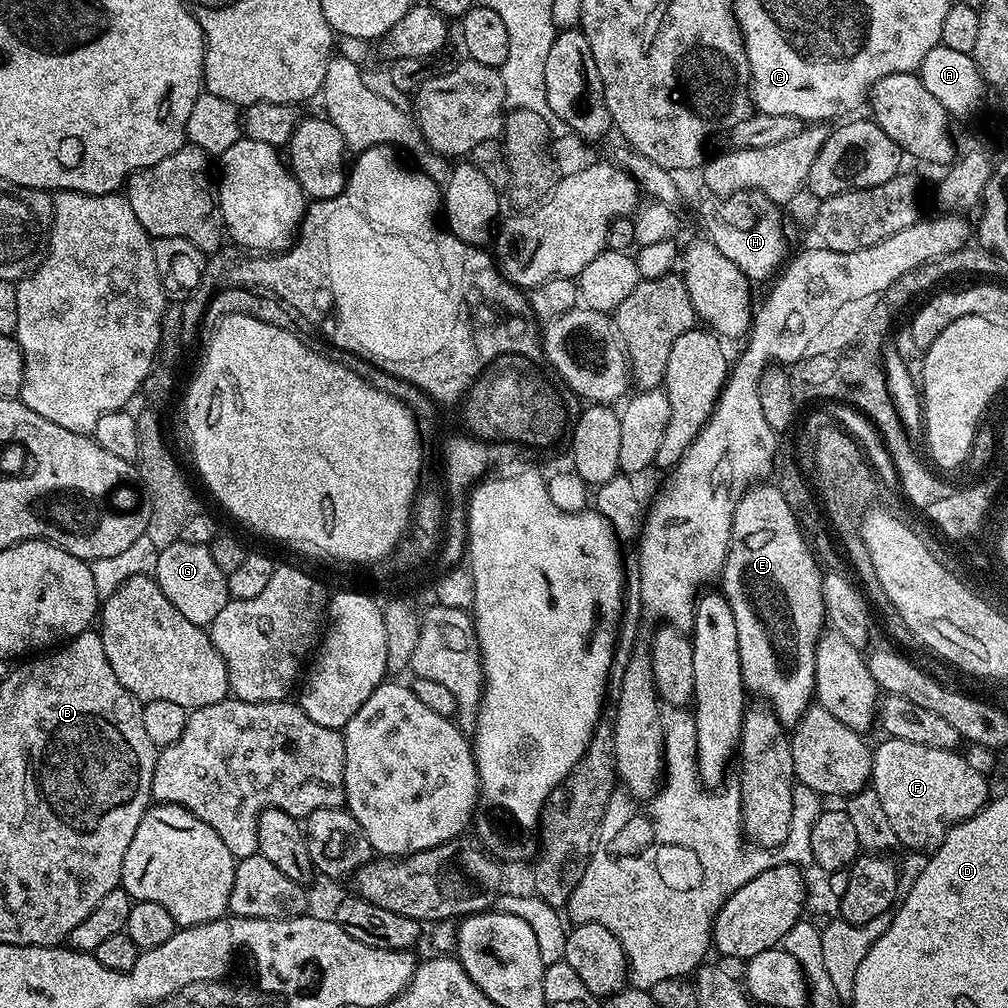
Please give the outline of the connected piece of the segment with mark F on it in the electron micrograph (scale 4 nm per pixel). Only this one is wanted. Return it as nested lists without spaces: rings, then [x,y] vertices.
[[[884,738],[881,741],[880,745],[875,745],[872,754],[870,787],[878,794],[882,802],[882,811],[890,821],[890,827],[901,845],[905,844],[916,852],[931,854],[944,840],[949,828],[969,820],[988,803],[989,781],[974,770],[959,751],[951,748],[938,750],[934,746],[918,746],[918,742],[902,742],[891,738]]]

